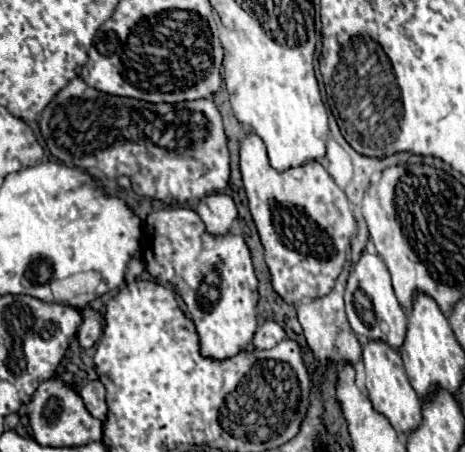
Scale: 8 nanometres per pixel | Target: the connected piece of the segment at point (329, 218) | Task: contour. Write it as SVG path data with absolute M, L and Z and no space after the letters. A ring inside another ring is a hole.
M246 130L240 142L240 172L242 172L244 192L248 198L248 208L266 250L266 264L272 274L274 290L290 304L296 304L302 298L326 296L334 288L334 282L346 262L346 248L350 244L352 234L356 232L356 220L352 216L350 202L344 190L338 188L332 176L316 160L282 172L274 170L268 162L262 138L252 130Z

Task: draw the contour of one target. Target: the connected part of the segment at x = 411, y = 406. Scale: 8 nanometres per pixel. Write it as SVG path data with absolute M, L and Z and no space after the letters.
M368 340L362 344L362 364L366 372L366 390L374 408L384 414L398 432L412 432L418 420L422 420L422 408L414 388L410 388L400 352L382 340Z

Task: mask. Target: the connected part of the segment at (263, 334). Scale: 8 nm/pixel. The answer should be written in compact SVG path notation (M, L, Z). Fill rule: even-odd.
M266 320L264 324L258 326L258 330L256 330L254 338L252 338L252 344L254 344L254 348L264 350L264 348L276 346L276 344L278 344L280 340L284 340L284 338L286 338L286 332L284 332L276 322Z

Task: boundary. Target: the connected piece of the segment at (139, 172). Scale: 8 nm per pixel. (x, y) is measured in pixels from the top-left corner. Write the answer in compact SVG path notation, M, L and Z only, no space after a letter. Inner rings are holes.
M80 76L70 80L40 114L40 132L48 150L66 166L100 170L106 178L128 176L132 190L140 196L170 202L194 202L208 192L222 192L230 178L230 152L222 116L210 98L182 104L150 104L126 96L110 96L90 88Z

